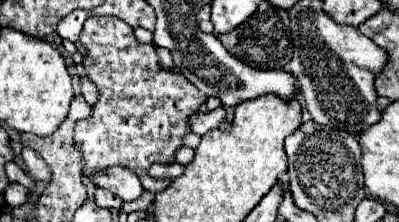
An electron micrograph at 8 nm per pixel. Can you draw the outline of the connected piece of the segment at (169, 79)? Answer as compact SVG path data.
M113 16L89 18L81 32L81 44L89 50L89 56L85 56L83 66L87 70L87 76L91 78L91 82L95 82L99 90L99 102L93 106L93 114L77 122L73 136L75 146L77 150L81 150L83 158L83 176L87 180L93 180L93 174L105 172L111 166L125 166L139 176L145 190L153 194L163 190L169 184L169 180L151 178L147 170L153 162L165 164L173 162L173 154L181 146L183 134L189 130L189 114L197 112L199 106L207 100L207 96L201 94L201 90L197 90L197 86L193 86L187 78L183 78L183 74L159 68L155 46L139 44L133 36L133 28L119 18Z

